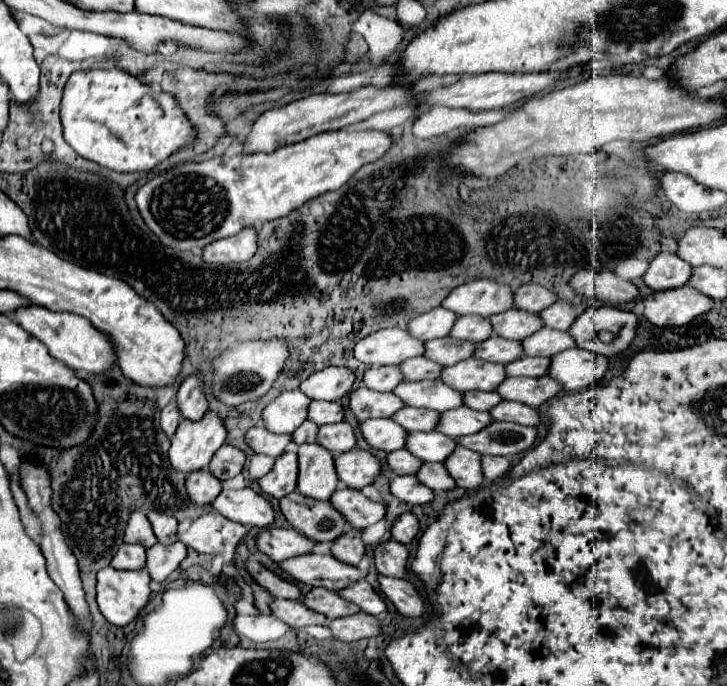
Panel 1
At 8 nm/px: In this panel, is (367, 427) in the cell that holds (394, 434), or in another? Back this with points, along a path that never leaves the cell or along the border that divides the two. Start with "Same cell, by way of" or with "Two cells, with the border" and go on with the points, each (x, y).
Same cell, by way of (386, 427)

